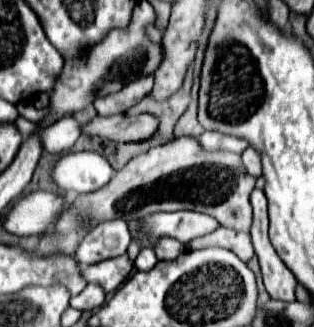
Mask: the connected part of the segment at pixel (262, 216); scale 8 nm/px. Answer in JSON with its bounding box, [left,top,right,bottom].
[251,189,297,301]

